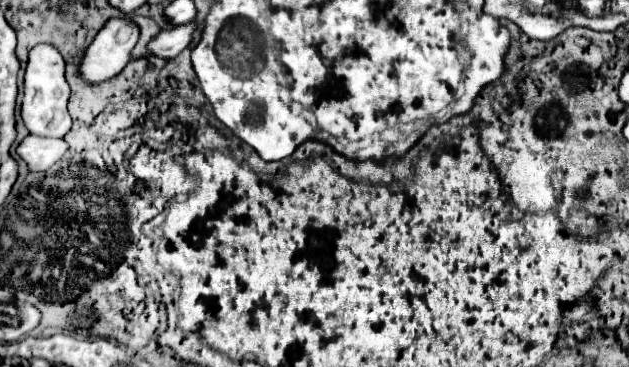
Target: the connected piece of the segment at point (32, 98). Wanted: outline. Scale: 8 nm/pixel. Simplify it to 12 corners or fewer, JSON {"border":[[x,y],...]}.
{"border":[[29,52],[21,118],[29,134],[71,128],[63,56]]}

